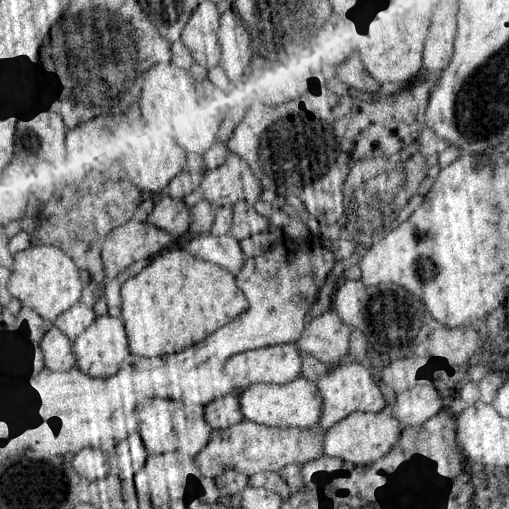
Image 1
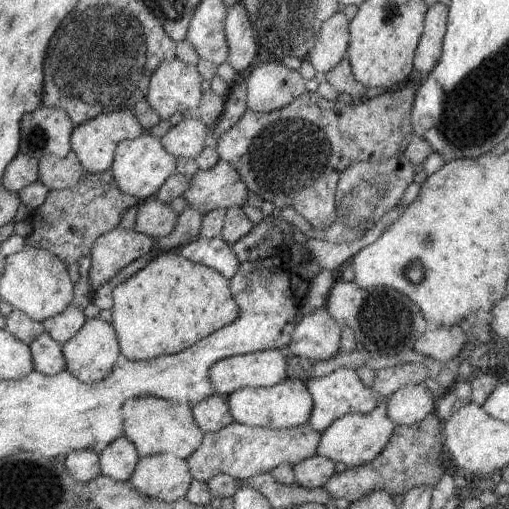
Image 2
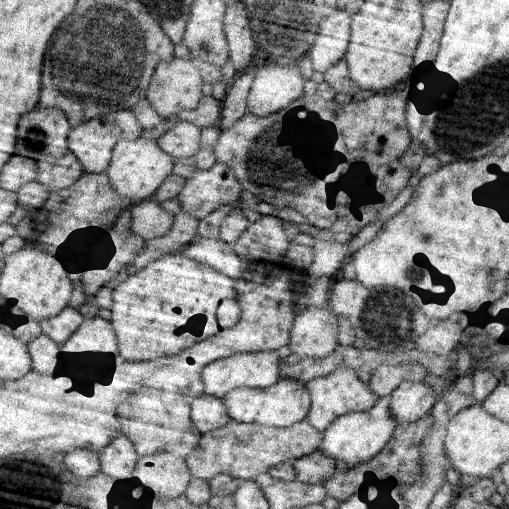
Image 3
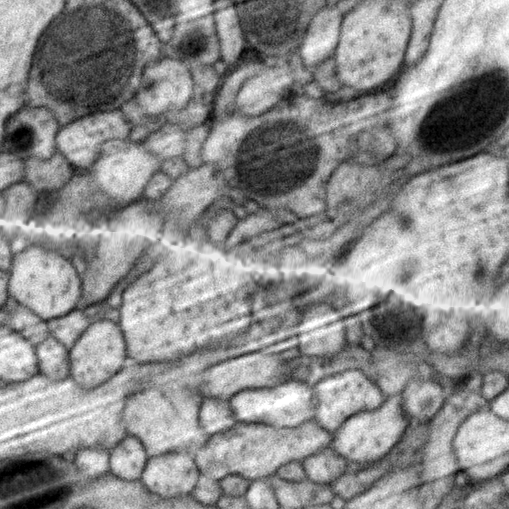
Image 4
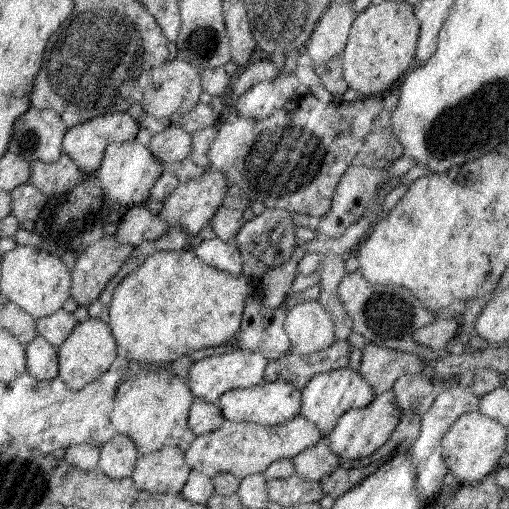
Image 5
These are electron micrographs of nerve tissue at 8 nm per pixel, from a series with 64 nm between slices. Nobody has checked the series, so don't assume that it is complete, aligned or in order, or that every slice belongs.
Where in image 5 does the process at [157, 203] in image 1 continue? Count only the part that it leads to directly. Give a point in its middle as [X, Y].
[137, 225]

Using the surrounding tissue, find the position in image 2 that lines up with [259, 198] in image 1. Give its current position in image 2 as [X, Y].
[251, 201]

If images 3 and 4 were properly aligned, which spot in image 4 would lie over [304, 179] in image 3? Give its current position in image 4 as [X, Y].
[295, 178]

